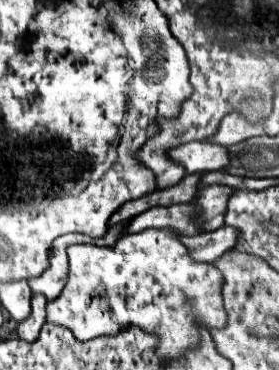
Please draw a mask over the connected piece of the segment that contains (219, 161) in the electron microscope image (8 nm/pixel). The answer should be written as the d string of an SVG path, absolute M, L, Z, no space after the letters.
M193 141L173 147L167 155L171 161L183 165L187 173L219 171L227 165L227 149L205 141Z

